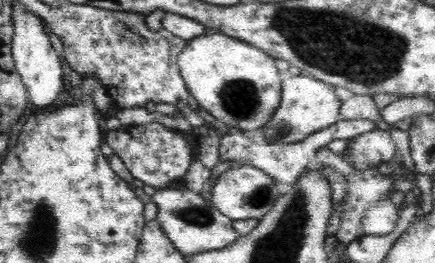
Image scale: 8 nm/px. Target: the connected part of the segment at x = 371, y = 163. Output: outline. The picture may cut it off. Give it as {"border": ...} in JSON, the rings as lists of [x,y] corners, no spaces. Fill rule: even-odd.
{"border":[[[378,128],[347,140],[345,151],[339,156],[356,170],[371,170],[388,163],[396,156],[396,142],[390,131]]]}

